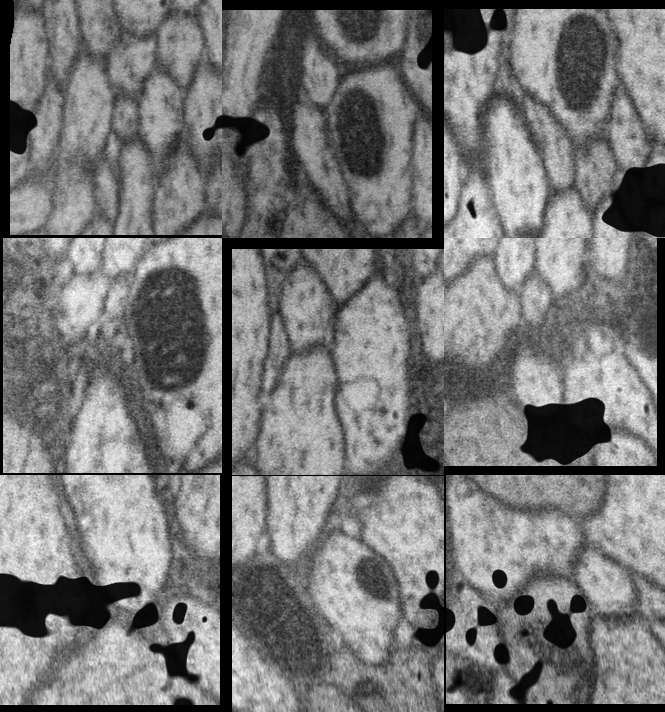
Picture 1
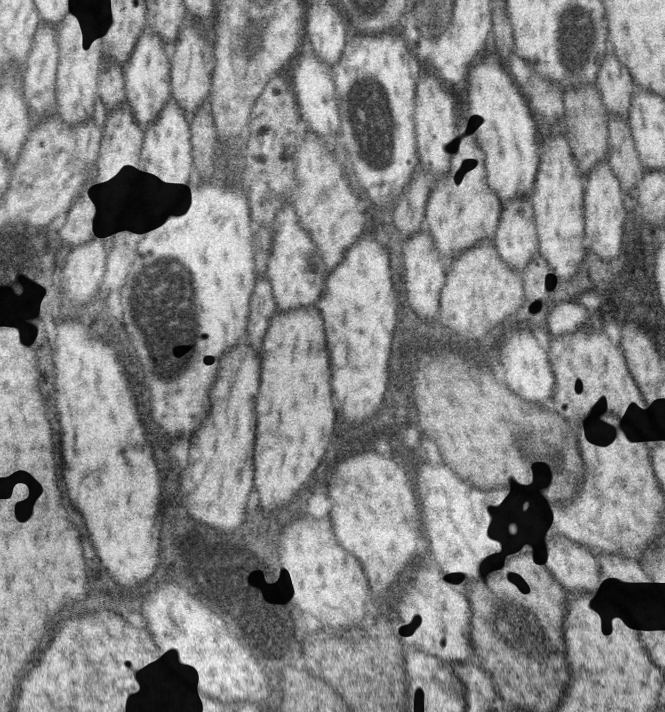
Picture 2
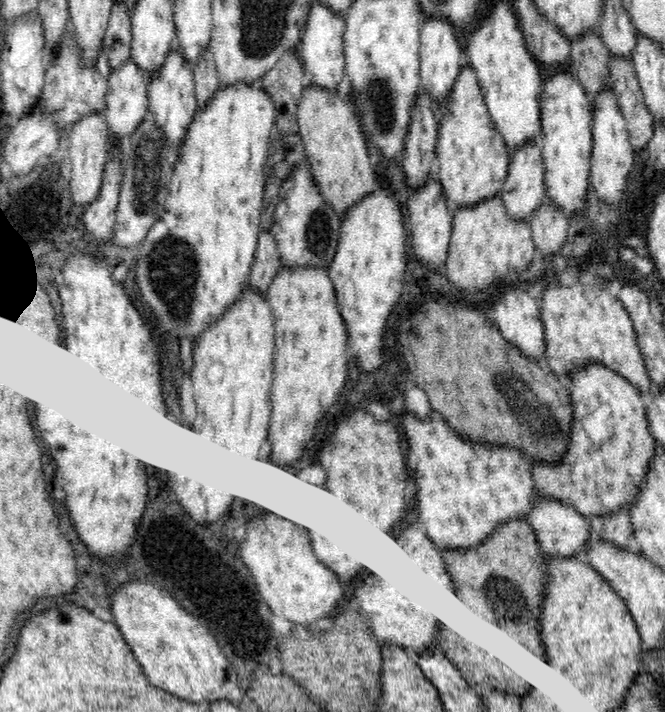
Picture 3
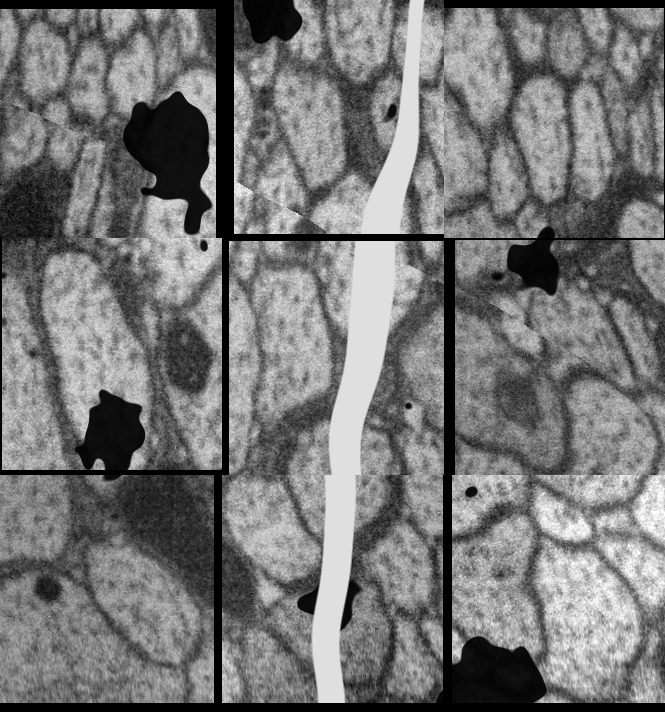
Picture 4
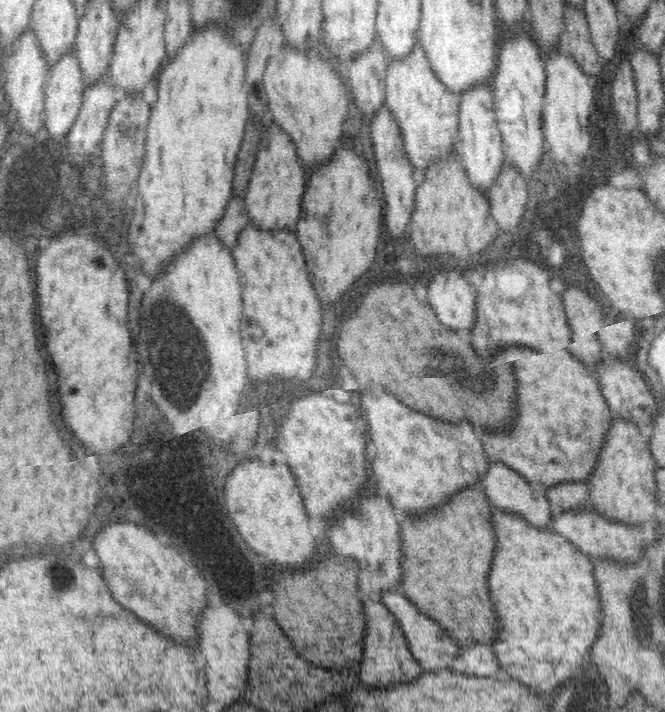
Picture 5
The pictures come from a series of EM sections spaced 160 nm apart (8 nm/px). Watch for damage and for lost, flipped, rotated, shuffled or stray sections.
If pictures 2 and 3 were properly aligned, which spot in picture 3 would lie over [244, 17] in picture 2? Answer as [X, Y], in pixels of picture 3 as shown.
[253, 4]

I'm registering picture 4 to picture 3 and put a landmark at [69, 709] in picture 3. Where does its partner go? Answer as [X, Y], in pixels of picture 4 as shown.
[56, 689]

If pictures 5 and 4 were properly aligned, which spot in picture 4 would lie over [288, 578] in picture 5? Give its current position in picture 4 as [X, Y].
[268, 574]

